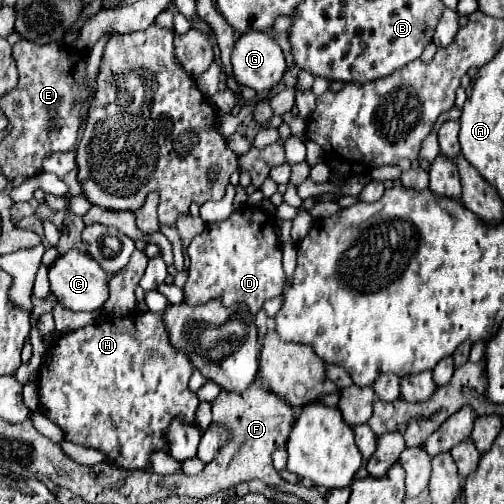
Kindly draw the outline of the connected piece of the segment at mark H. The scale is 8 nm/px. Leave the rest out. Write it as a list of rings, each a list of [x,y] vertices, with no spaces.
[[[148,310],[144,314],[134,312],[134,318],[132,314],[114,316],[102,324],[66,332],[50,346],[40,370],[40,404],[44,402],[44,414],[64,430],[68,440],[100,450],[106,462],[118,468],[150,470],[150,454],[168,454],[170,450],[166,432],[172,420],[182,418],[188,426],[196,426],[200,400],[196,392],[188,388],[192,372],[194,366],[186,354],[170,344],[162,314]]]

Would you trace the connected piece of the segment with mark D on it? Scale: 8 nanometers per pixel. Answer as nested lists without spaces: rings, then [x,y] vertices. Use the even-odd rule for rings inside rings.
[[[240,206],[224,222],[206,222],[202,234],[188,248],[192,266],[184,284],[184,302],[190,306],[220,298],[226,308],[246,304],[256,314],[264,300],[280,296],[286,282],[282,268],[282,246],[276,236],[276,218],[262,206]]]

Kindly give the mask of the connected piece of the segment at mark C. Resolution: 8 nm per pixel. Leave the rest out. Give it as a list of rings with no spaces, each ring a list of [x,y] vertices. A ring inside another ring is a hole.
[[[68,250],[62,256],[58,256],[48,270],[48,280],[50,280],[50,292],[58,298],[58,302],[64,308],[70,308],[74,312],[96,310],[96,308],[104,306],[104,302],[108,298],[106,272],[98,266],[96,260],[92,260],[88,254],[82,254],[78,250]]]

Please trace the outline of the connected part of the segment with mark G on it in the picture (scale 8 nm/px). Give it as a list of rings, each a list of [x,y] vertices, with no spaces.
[[[264,32],[242,34],[232,50],[234,78],[240,86],[254,88],[258,94],[276,86],[286,70],[282,48]]]

